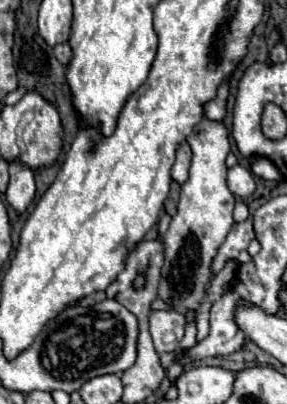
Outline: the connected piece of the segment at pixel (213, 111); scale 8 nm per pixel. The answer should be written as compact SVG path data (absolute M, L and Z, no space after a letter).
M223 84L219 88L219 92L217 92L217 98L205 106L207 118L211 118L211 120L223 120L225 118L225 100L227 100L227 94L229 94L229 86Z

